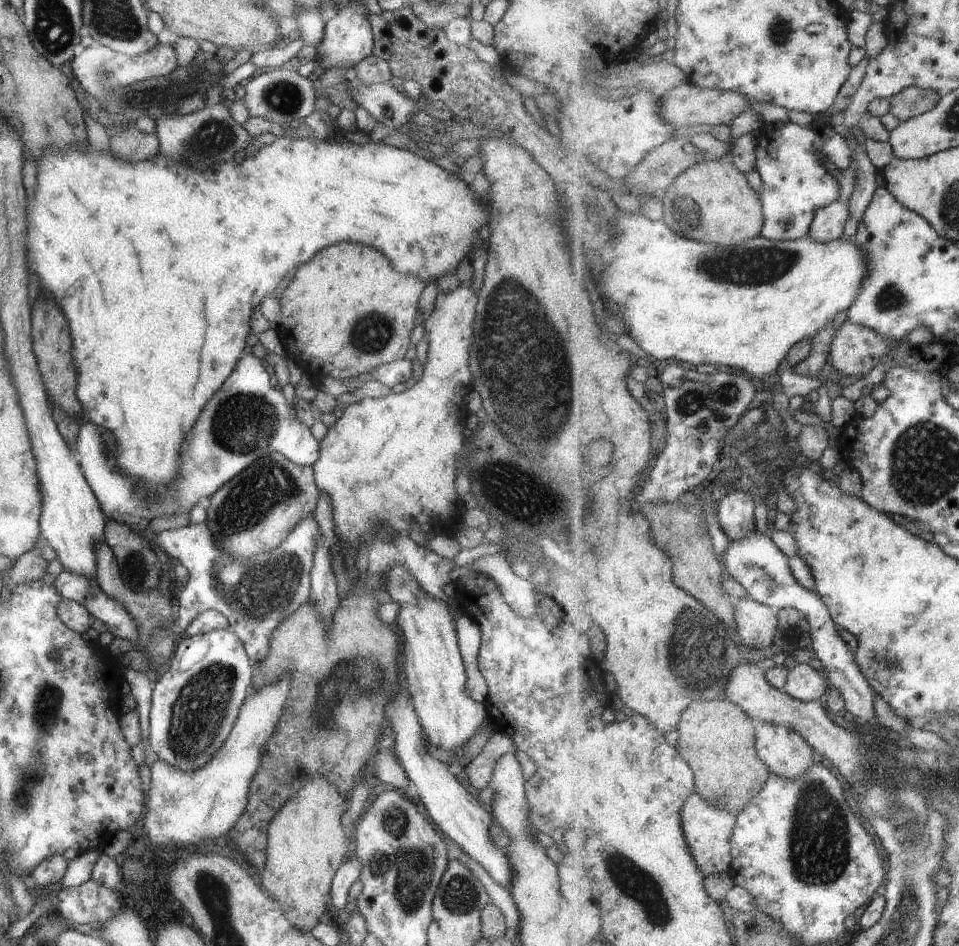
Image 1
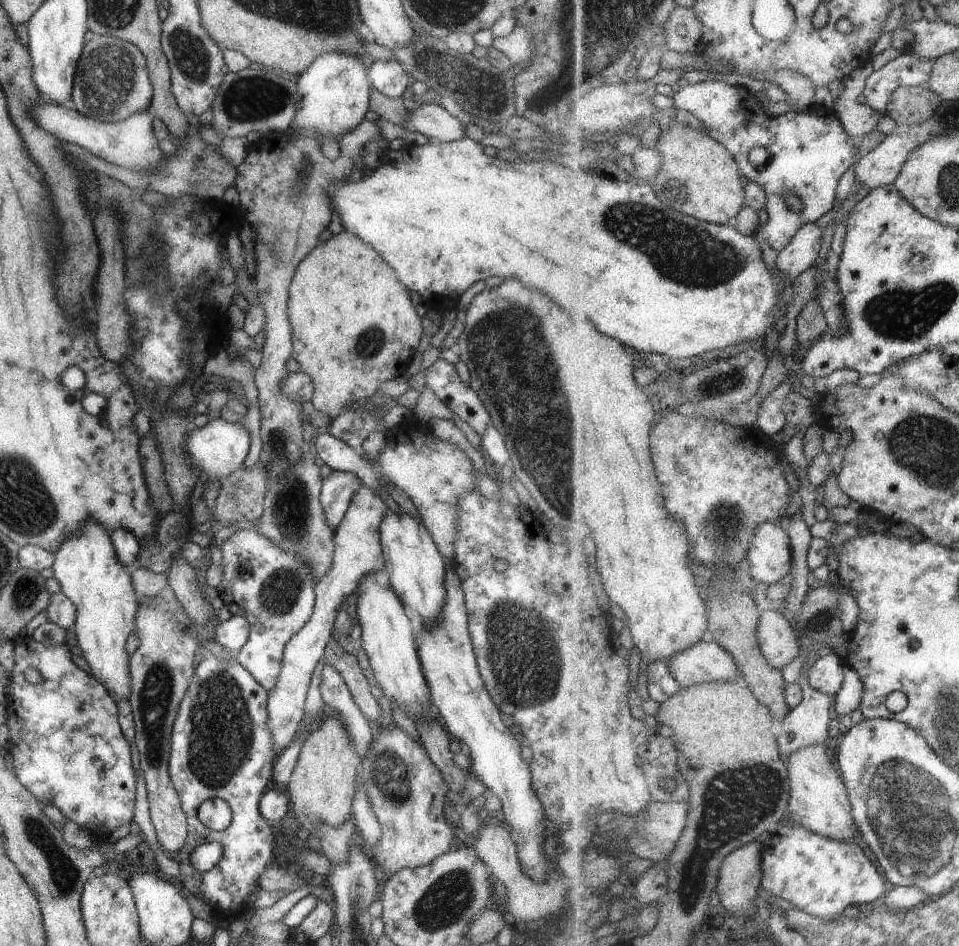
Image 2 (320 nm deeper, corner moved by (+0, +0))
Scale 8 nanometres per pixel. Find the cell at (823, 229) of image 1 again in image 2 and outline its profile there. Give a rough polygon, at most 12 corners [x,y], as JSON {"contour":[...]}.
{"contour":[[799,229],[776,258],[776,272],[791,283],[820,262],[823,230]]}

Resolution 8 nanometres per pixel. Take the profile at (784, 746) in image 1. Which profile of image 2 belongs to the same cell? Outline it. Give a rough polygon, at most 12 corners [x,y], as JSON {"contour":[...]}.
{"contour":[[825,744],[785,760],[788,812],[848,843],[858,826]]}

